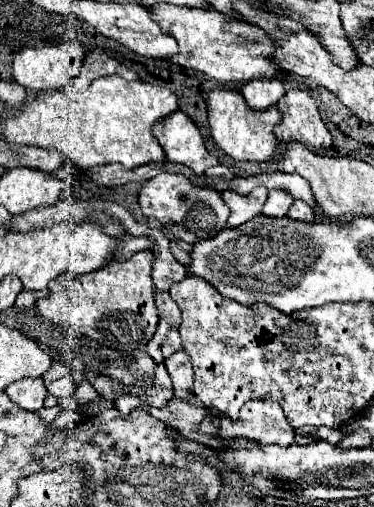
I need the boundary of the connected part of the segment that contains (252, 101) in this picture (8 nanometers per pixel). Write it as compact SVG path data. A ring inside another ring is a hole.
M272 77L272 79L252 79L252 81L244 83L240 91L242 91L246 103L256 111L264 111L264 109L276 105L278 99L286 93L282 81L276 79L276 77Z

